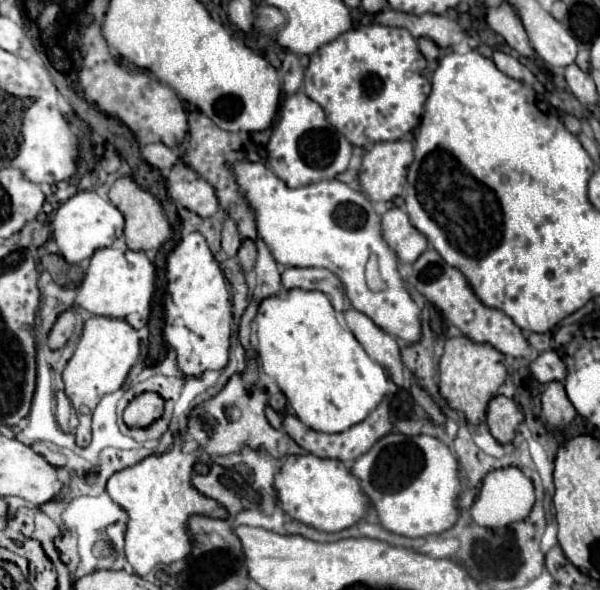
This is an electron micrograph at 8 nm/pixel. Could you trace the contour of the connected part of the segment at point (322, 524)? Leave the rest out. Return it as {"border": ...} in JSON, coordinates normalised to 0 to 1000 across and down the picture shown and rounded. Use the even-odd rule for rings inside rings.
{"border":[[[517,768],[473,775],[463,802],[457,805],[457,829],[477,873],[543,903],[587,893],[593,883],[607,880],[607,869],[617,859],[617,849],[603,836],[600,819],[570,788],[570,781],[533,778]]]}

